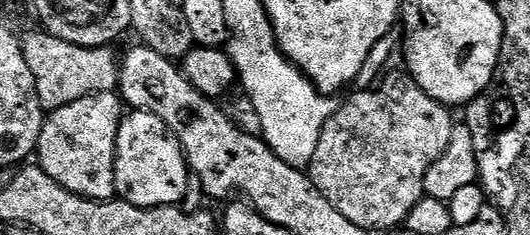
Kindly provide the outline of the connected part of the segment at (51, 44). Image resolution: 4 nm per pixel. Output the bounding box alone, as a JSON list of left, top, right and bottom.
[21,28,116,112]

